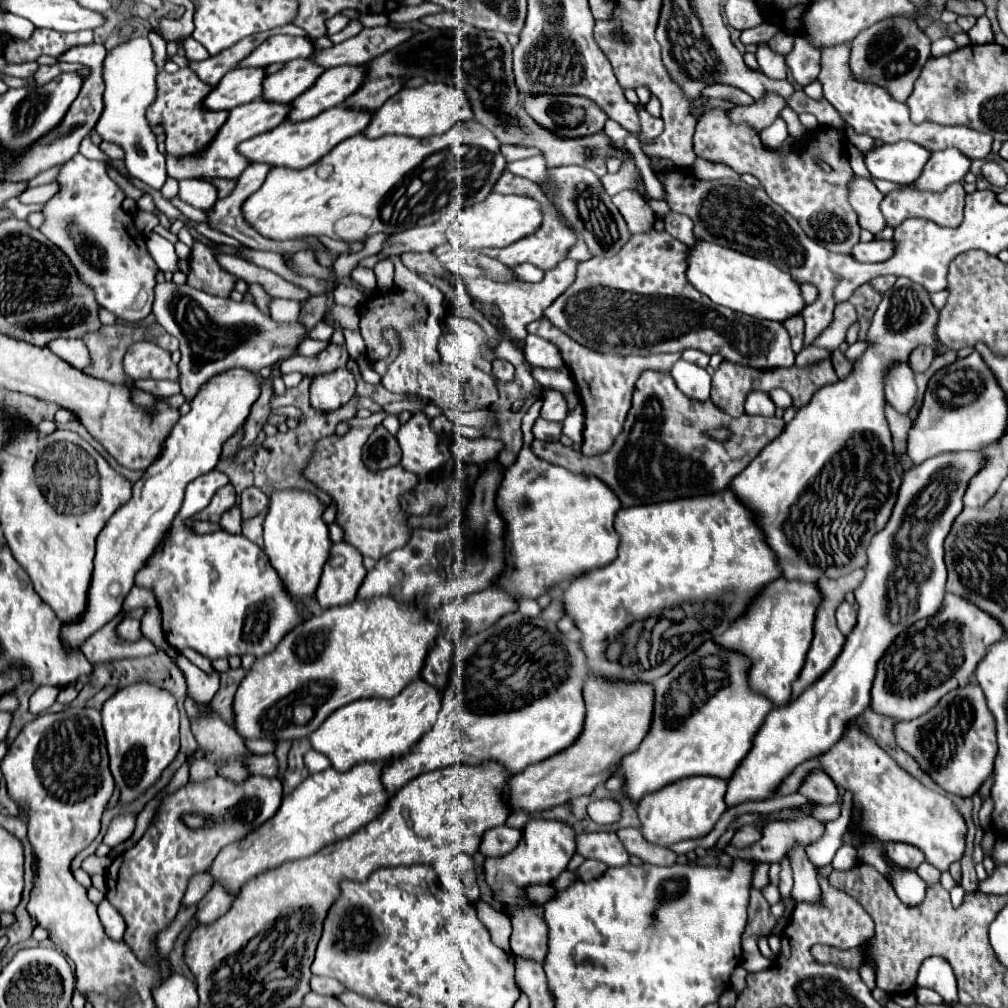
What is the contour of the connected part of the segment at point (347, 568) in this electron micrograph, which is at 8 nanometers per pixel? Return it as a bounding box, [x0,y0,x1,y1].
[315,543,367,609]

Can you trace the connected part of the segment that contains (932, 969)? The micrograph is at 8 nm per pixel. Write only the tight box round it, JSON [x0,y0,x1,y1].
[917,959,957,1005]

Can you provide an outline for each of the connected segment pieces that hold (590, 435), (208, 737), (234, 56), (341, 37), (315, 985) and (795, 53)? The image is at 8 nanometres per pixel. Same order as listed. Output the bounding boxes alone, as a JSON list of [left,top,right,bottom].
[[527,317,681,457],[185,699,251,783],[189,33,271,87],[331,21,363,43],[311,977,345,995],[789,37,821,85]]

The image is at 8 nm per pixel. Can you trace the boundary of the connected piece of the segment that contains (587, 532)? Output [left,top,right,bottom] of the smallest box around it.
[493,397,621,599]

